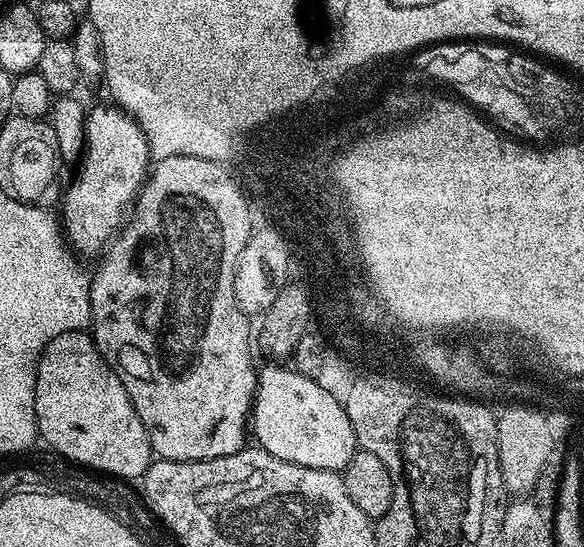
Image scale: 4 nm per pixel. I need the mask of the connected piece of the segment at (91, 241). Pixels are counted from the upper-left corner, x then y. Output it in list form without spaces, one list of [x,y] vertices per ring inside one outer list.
[[[97,106],[90,109],[85,116],[85,149],[79,159],[77,175],[73,183],[66,185],[63,197],[59,203],[59,221],[63,227],[63,233],[72,249],[78,255],[100,255],[108,247],[111,239],[120,231],[127,221],[127,215],[131,207],[137,201],[137,194],[145,185],[145,179],[149,177],[149,171],[145,169],[145,146],[143,132],[139,124],[126,114],[120,106]]]

